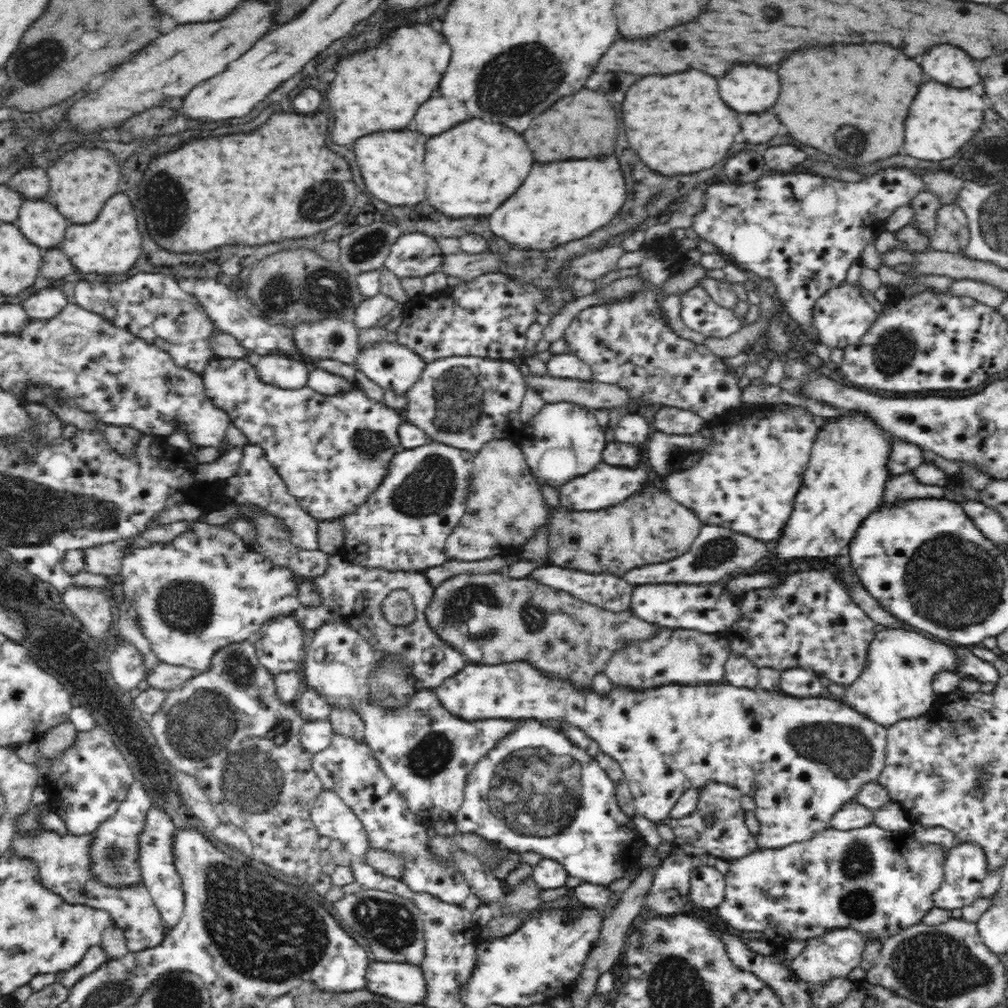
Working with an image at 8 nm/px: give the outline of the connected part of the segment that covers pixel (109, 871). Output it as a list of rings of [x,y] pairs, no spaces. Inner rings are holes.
[[[136,780],[119,802],[113,815],[102,820],[94,830],[86,834],[89,835],[89,841],[85,846],[85,870],[93,882],[114,889],[144,885],[144,869],[140,863],[140,838],[147,830],[148,812],[152,807],[153,802],[148,798],[148,793]]]

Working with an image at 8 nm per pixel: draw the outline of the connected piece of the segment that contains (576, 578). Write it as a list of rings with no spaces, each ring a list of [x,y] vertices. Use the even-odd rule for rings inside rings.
[[[550,564],[530,570],[524,576],[524,579],[552,586],[556,590],[564,590],[574,595],[577,599],[582,599],[583,602],[592,604],[604,611],[612,613],[629,611],[632,585],[624,577],[618,577],[608,572],[595,574],[580,568],[565,568],[564,566]]]

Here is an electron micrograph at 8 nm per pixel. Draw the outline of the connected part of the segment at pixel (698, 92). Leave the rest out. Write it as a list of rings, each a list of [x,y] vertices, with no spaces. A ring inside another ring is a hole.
[[[698,70],[664,78],[642,78],[638,84],[630,86],[622,118],[628,144],[642,158],[642,162],[660,176],[694,174],[712,168],[726,158],[736,134],[740,132],[736,112],[728,110],[718,96],[716,78]]]

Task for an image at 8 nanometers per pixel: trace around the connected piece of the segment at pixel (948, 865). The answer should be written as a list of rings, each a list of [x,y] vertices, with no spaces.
[[[957,841],[945,856],[944,880],[933,897],[936,907],[952,911],[968,906],[979,898],[982,880],[987,874],[984,857],[977,846]]]

